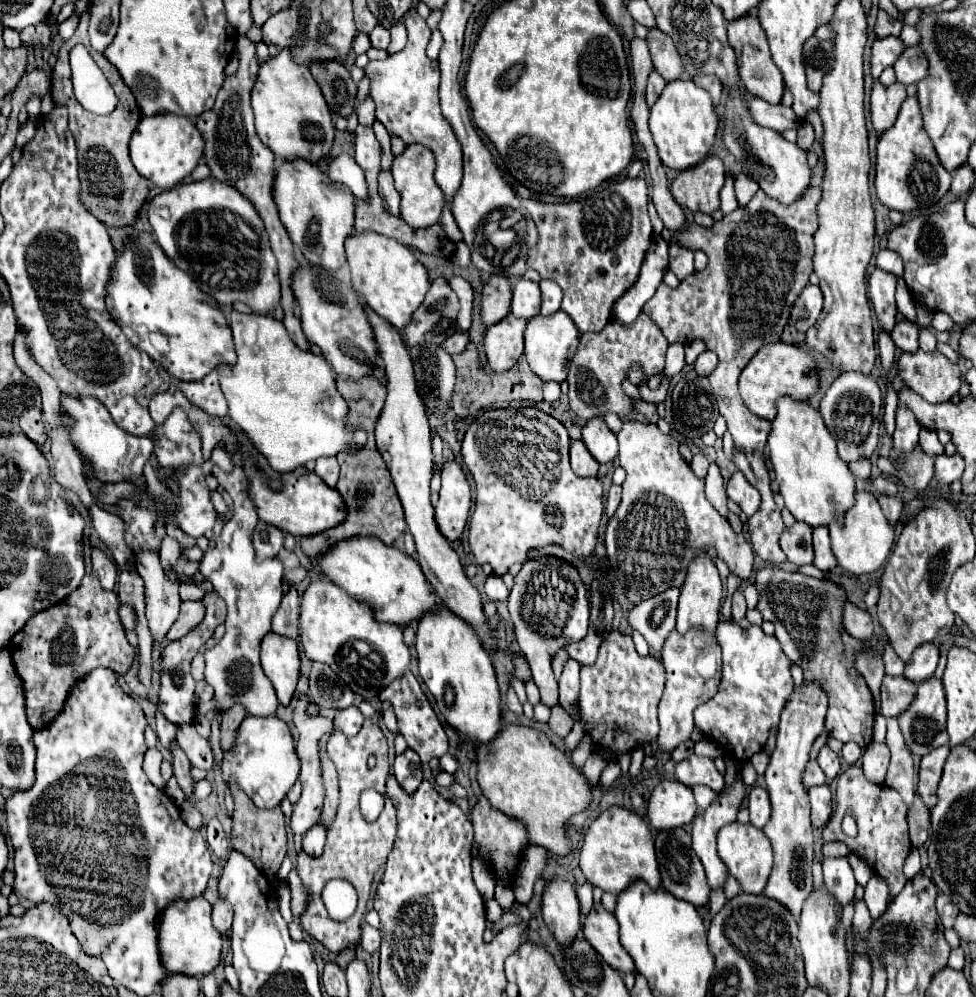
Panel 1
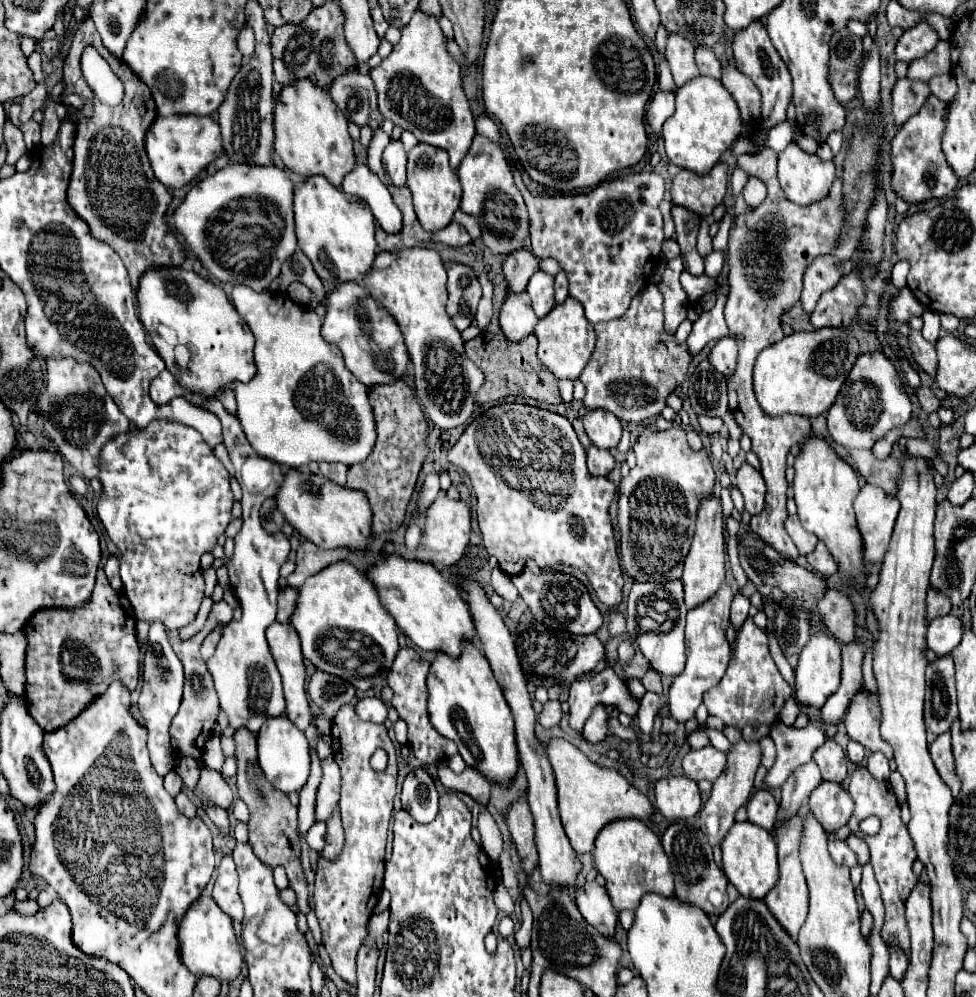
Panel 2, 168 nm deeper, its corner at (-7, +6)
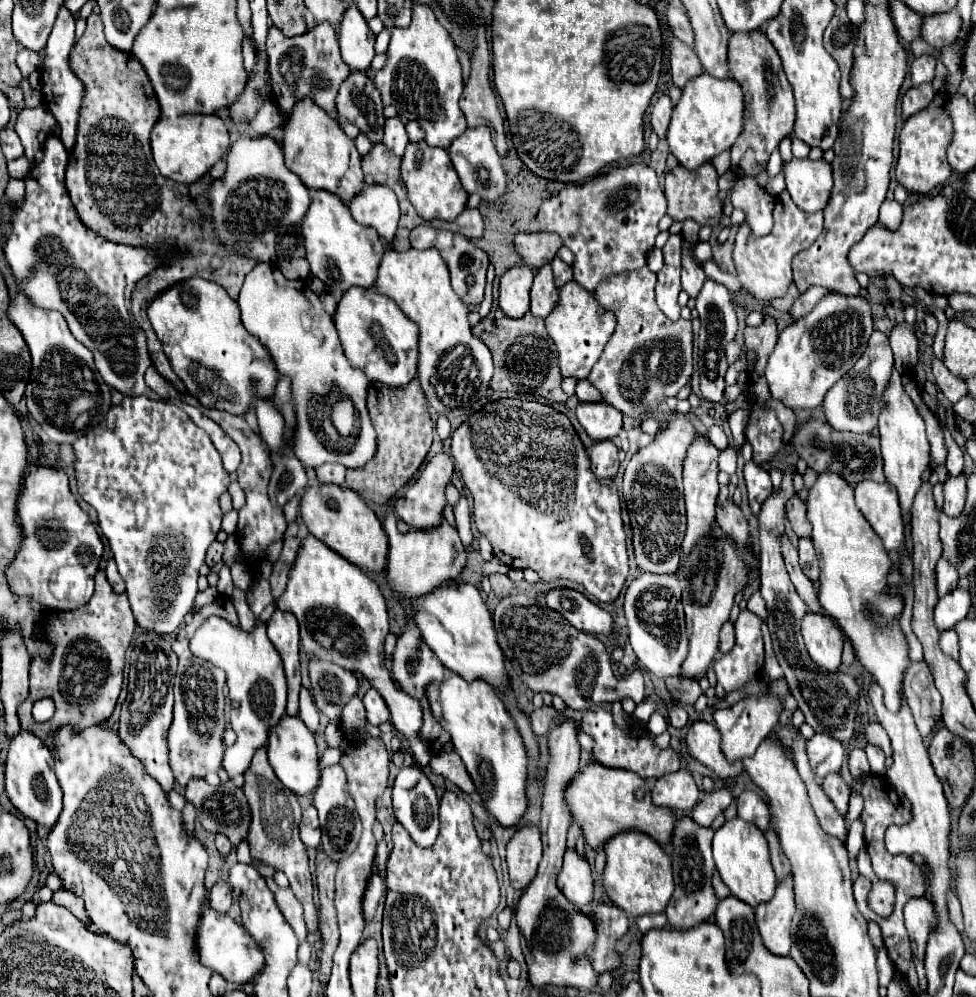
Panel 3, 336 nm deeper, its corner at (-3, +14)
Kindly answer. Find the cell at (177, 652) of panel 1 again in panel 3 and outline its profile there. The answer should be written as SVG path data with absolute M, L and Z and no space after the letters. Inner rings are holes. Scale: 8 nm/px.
M218 596L216 602L200 608L194 612L192 620L184 624L178 634L172 640L172 650L178 656L178 672L174 678L174 720L168 732L168 746L170 746L170 768L174 772L174 778L180 786L186 786L194 778L202 778L208 772L218 772L222 764L224 754L224 728L226 728L226 700L224 700L224 684L226 674L222 670L210 670L208 664L200 662L196 656L192 656L188 648L188 640L206 620L208 616L220 616L228 620L232 626L238 626L238 616L232 606L232 600L228 596ZM198 726L202 730L208 730L206 734L198 732Z

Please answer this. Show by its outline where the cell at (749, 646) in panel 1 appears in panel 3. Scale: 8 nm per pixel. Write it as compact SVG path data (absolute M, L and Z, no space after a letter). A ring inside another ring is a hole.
M750 610L740 612L734 624L736 646L714 666L718 684L722 684L726 692L740 690L752 676L760 674L764 666L764 642L760 626L762 622L756 614Z

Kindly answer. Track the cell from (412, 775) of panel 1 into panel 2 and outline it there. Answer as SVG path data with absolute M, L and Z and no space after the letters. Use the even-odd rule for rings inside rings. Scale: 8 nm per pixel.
M410 768L402 786L402 808L420 824L434 820L438 812L438 792L426 768Z

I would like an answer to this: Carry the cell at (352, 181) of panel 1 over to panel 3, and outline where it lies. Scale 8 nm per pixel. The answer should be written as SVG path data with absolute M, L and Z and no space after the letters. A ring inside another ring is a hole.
M366 186L350 204L348 204L352 218L362 224L370 226L378 232L380 238L384 238L388 244L392 244L396 236L396 226L400 218L400 208L394 192L390 188L382 186Z

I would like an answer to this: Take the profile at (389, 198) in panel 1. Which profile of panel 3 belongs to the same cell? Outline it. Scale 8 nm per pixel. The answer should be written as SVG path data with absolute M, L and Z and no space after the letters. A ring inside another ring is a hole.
M388 118L386 120L386 128L384 128L384 146L388 150L392 150L396 156L402 156L404 148L408 144L408 136L404 130L404 124L400 122L400 118Z

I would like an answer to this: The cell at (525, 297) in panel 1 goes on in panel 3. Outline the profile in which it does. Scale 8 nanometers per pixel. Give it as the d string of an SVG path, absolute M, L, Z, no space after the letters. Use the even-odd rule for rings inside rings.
M548 264L538 270L534 284L532 284L530 298L532 298L530 312L538 318L546 318L554 310L554 306L558 304L558 290L554 286L552 268Z

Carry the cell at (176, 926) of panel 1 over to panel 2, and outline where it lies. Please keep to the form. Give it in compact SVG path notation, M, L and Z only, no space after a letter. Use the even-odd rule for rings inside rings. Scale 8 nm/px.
M200 896L184 914L178 928L180 958L194 976L214 976L218 980L232 980L242 970L242 948L236 942L230 916L214 902L214 898Z

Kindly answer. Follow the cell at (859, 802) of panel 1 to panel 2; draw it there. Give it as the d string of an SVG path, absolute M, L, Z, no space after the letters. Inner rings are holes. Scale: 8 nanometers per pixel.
M856 766L854 774L850 778L848 792L856 804L854 816L848 822L848 828L852 834L860 832L858 824L860 824L860 820L864 820L868 816L878 816L882 822L880 832L874 838L868 836L868 840L870 840L868 842L870 844L870 862L874 866L876 880L878 880L880 890L882 890L884 908L886 908L886 922L882 928L882 938L884 938L884 942L896 938L908 954L910 944L908 944L908 928L906 928L906 920L904 920L904 902L906 902L910 890L914 888L914 884L918 882L918 876L912 872L912 862L916 860L916 850L914 850L914 842L910 838L910 832L906 828L906 824L902 822L900 804L896 800L892 786L888 782L882 782L882 780L876 780L874 776L870 776L866 766Z

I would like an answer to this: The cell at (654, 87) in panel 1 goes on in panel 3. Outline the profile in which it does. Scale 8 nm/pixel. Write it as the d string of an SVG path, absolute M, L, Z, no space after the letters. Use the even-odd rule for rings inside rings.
M664 94L664 96L660 96L660 98L654 102L652 112L650 112L652 128L654 128L654 132L658 134L660 140L666 138L668 124L670 124L670 116L672 116L672 102L670 102L670 98Z

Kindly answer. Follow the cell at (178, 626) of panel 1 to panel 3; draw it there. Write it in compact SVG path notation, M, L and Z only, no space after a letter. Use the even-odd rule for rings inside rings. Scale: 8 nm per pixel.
M208 588L208 590L200 592L200 594L196 596L196 604L194 604L194 608L198 610L198 608L202 608L202 606L206 606L206 604L214 602L214 600L216 600L216 596L218 596L218 590L216 590L216 588Z

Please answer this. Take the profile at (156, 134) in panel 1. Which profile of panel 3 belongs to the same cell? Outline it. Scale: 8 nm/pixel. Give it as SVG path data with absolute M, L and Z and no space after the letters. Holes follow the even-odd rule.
M162 116L152 132L152 154L158 170L162 176L182 184L192 184L210 172L210 168L226 154L228 146L228 128L218 116Z

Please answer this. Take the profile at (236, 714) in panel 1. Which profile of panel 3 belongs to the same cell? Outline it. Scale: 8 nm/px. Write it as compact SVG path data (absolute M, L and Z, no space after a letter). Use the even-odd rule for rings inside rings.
M260 748L254 754L252 766L246 770L244 776L246 776L246 784L242 790L246 792L246 798L250 800L250 808L252 808L252 824L250 824L252 858L264 860L270 866L274 866L274 870L280 870L288 876L294 896L304 906L306 928L310 934L316 934L318 932L318 910L312 900L312 876L308 870L306 846L302 844L298 836L298 824L300 824L300 814L302 814L298 798L274 776L274 770L268 764L266 748Z

